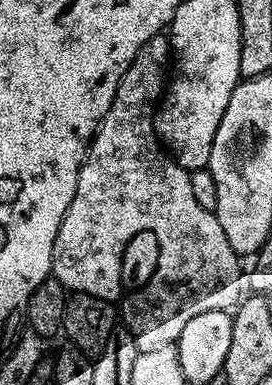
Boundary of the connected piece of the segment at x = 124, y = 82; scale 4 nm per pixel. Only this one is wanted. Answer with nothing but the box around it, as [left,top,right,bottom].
[51,34,241,352]

